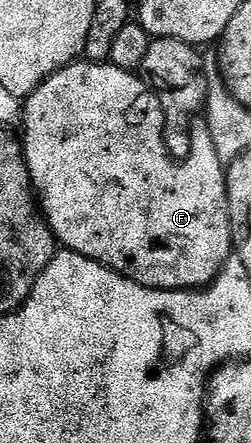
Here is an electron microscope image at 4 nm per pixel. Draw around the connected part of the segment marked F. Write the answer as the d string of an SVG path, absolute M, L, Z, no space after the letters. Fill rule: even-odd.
M76 59L65 69L59 69L53 77L47 77L31 92L29 100L22 106L21 144L23 158L31 172L31 184L37 194L41 212L55 234L56 242L64 250L80 253L137 283L150 289L185 289L188 291L206 287L215 280L215 276L223 269L223 263L233 253L231 240L231 216L225 204L225 169L217 163L215 145L209 140L206 132L199 131L191 137L191 150L187 153L183 165L174 165L167 158L167 145L159 141L159 117L161 106L154 100L150 92L145 91L142 84L135 85L134 76L128 70L114 67L97 67L96 62Z

